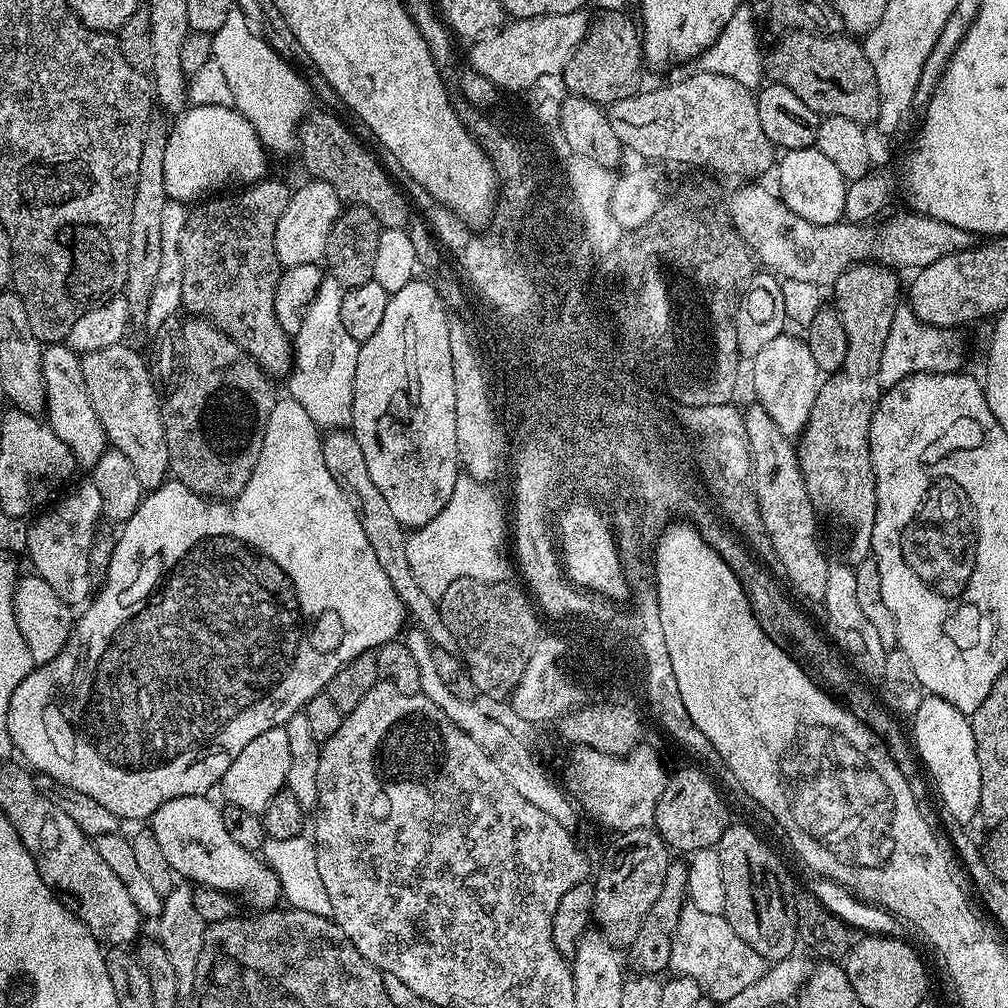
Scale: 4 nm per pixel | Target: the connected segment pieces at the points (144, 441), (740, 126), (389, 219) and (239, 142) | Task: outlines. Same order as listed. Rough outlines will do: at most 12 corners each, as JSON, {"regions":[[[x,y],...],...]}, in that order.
{"regions":[[[121,342],[83,353],[107,443],[151,490],[170,476],[162,396]],[[693,76],[607,109],[648,162],[760,178],[778,152],[753,89]],[[328,110],[298,133],[307,175],[403,229],[405,193]],[[235,107],[179,113],[165,150],[170,200],[196,202],[269,175]]]}

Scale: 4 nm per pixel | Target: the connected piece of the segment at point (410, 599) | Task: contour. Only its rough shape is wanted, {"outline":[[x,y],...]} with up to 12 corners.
{"outline":[[329,431],[322,458],[362,522],[394,594],[435,647],[456,652],[418,586],[406,530],[370,478],[358,438]]}

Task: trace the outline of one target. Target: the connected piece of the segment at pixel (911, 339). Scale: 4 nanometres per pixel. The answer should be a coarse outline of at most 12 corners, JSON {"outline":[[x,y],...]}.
{"outline":[[897,307],[882,390],[919,372],[958,372],[964,340]]}

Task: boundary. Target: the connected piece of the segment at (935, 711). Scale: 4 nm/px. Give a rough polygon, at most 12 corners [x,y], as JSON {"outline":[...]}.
{"outline":[[925,695],[915,755],[943,811],[977,819],[982,794],[971,719]]}

